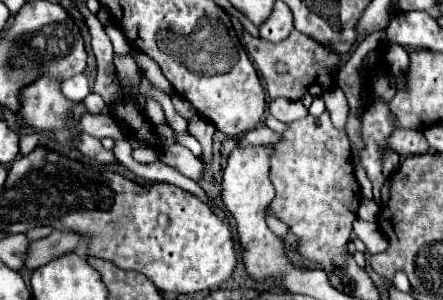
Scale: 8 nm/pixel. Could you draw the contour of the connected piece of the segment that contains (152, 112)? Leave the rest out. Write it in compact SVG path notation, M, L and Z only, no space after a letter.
M147 98L147 106L145 106L145 118L153 124L153 126L159 126L165 122L165 114L163 114L163 108L159 106L157 100L153 98Z

